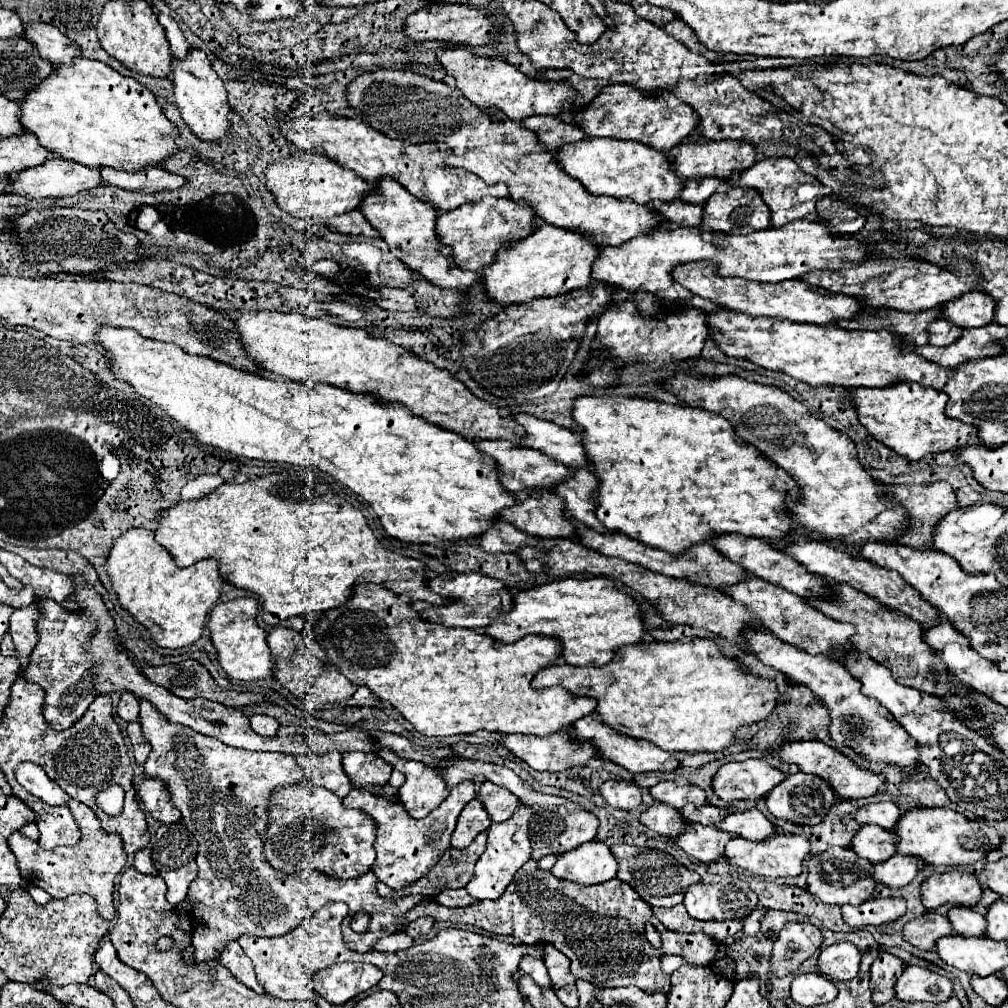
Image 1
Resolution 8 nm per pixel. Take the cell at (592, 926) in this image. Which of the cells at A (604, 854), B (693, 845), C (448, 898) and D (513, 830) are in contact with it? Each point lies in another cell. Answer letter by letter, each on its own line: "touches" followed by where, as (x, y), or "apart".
A: touches (578, 883)
B: apart
C: touches (453, 907)
D: touches (501, 893)

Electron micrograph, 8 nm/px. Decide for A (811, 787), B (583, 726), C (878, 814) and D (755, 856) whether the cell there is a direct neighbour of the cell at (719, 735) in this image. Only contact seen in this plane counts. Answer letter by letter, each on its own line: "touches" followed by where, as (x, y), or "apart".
A: apart
B: touches (634, 737)
C: apart
D: apart

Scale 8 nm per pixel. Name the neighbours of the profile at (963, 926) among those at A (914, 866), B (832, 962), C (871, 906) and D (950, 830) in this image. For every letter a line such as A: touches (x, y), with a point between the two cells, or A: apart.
A: apart
B: apart
C: apart
D: apart

